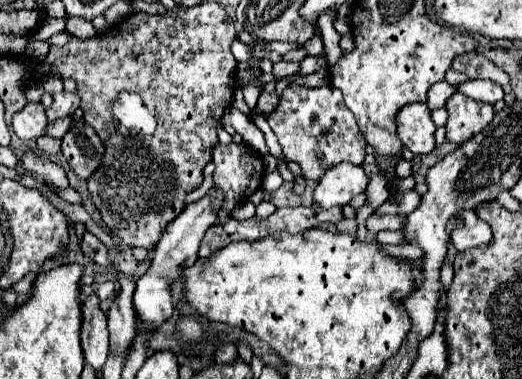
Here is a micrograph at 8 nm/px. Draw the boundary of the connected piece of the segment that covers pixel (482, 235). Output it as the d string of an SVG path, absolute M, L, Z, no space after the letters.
M464 211L460 213L462 223L458 223L452 233L450 241L458 251L482 247L492 239L492 229L488 223L484 223L480 217L476 217L476 211Z

